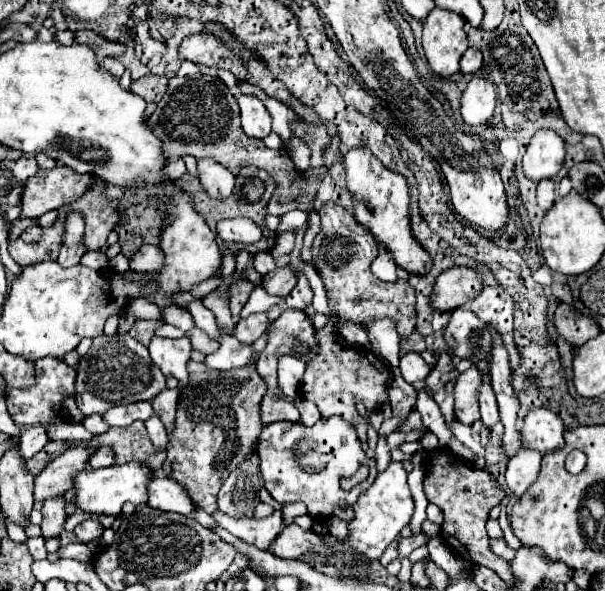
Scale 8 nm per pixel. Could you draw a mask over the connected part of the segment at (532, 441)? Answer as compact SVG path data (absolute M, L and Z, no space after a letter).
M537 407L537 409L531 409L523 419L521 443L523 447L539 451L545 457L547 453L563 449L565 445L563 431L565 427L557 413L545 407Z

